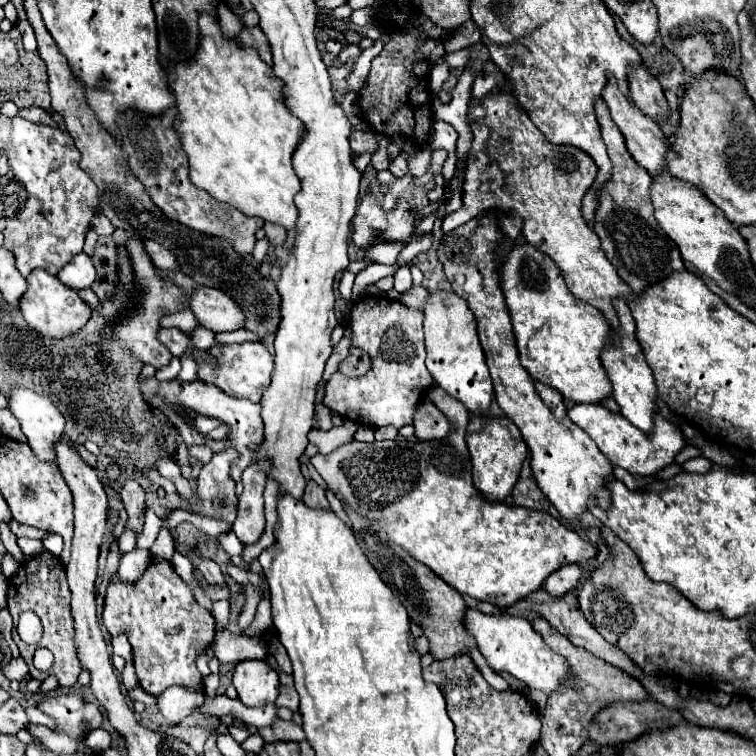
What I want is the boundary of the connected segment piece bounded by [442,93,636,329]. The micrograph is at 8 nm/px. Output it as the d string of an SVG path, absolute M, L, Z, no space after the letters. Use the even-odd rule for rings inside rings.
M488 93L484 101L470 111L468 121L474 141L464 183L464 205L444 217L444 233L450 233L456 225L470 221L482 211L490 211L492 205L508 217L520 217L524 221L524 241L550 255L562 269L570 293L596 307L610 327L616 329L618 315L614 299L622 297L630 303L636 299L636 293L620 279L616 267L602 251L600 239L582 215L582 197L598 177L598 167L592 157L578 147L550 143L528 115L520 115L520 111L516 111L508 99L500 99L500 95ZM502 135L508 135L512 143L504 143Z

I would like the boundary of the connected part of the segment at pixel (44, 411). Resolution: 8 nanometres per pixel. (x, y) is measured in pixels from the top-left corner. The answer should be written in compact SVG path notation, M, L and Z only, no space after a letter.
M18 385L8 395L8 409L20 421L32 451L36 451L44 461L56 459L52 445L64 433L66 423L56 405L44 395Z

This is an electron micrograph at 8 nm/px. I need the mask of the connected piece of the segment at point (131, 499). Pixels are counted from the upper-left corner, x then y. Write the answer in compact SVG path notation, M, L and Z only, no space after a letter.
M128 479L120 487L120 495L122 495L122 503L124 503L126 513L128 513L128 519L124 523L124 529L132 529L136 533L136 537L138 537L142 533L144 511L146 511L144 489L136 481Z

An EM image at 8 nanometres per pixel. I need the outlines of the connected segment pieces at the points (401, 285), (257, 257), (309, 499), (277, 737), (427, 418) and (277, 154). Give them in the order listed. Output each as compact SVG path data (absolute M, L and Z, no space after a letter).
M404 265L404 267L400 267L396 271L396 275L394 275L394 289L398 293L406 293L406 291L412 289L412 275L410 275L410 267L408 265Z
M264 237L264 239L260 239L260 241L256 243L256 249L254 249L254 253L252 253L252 261L254 261L254 265L256 265L256 267L260 267L260 265L262 265L262 261L264 261L264 257L266 257L268 247L270 247L270 243L268 243L268 239L266 239L266 237Z
M308 479L308 483L306 483L304 503L306 503L308 507L322 507L322 509L328 509L328 501L326 501L324 489L322 489L316 481L312 481L312 479Z
M278 719L276 727L268 727L268 729L258 731L258 733L264 737L266 743L276 743L276 741L296 741L296 743L300 743L300 741L306 739L300 725L296 725L294 721L282 721L282 719Z
M426 399L420 401L420 407L414 419L414 427L416 427L416 437L422 441L430 441L436 437L448 437L452 433L452 425L446 419L446 415L440 413Z
M200 15L200 51L196 51L196 59L188 67L166 71L166 75L176 95L178 121L174 129L180 133L184 151L188 153L192 183L244 215L262 217L264 221L282 225L286 231L294 231L298 219L294 195L300 191L300 179L292 167L292 155L304 139L304 127L284 105L284 81L272 73L256 49L242 49L234 41L228 41L212 15Z

